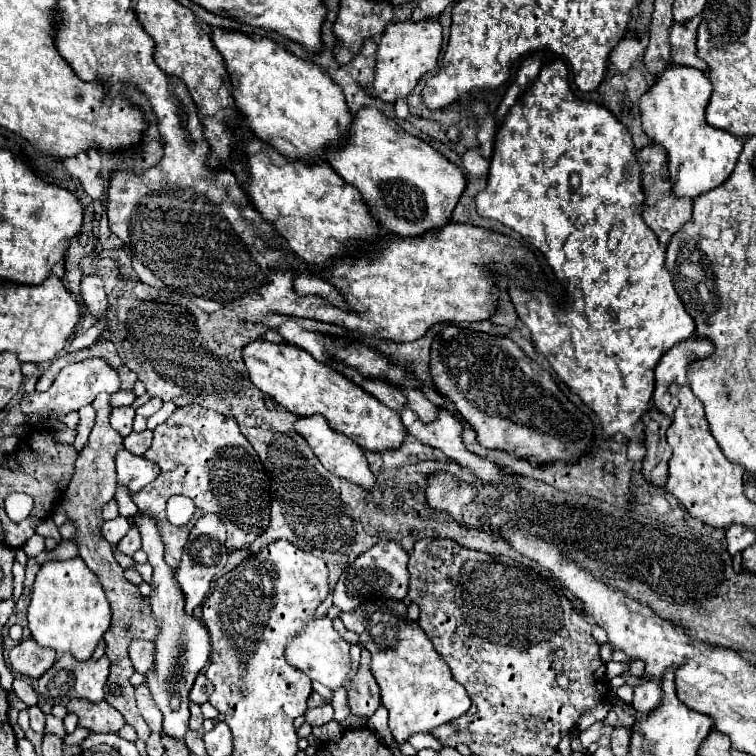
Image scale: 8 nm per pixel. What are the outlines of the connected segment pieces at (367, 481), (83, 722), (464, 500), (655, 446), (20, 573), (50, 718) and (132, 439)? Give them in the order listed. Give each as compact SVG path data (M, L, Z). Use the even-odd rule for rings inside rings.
M322 415L300 417L300 419L294 423L294 431L298 431L298 435L302 435L302 437L308 441L310 449L314 451L314 455L318 457L318 461L320 461L328 471L332 471L334 475L338 475L338 477L342 477L342 479L346 479L346 481L352 481L352 483L368 489L368 491L374 487L376 477L374 477L374 473L370 471L370 467L368 467L368 461L366 461L366 457L364 457L364 451L362 451L356 443L352 443L350 439L346 439L346 435L340 435L340 433L332 431Z
M72 699L66 707L80 717L80 727L86 727L94 733L118 733L126 725L122 715L106 701L90 703L88 699Z
M438 473L436 477L428 479L426 499L430 507L450 513L460 525L464 525L462 509L468 507L476 499L476 489L468 483L460 483L450 473Z
M650 407L644 415L642 421L646 425L644 429L644 443L646 443L646 457L642 461L642 473L646 481L652 485L664 487L668 479L668 459L672 455L670 445L666 441L666 429L670 427L672 419L660 413L656 407Z
M14 563L14 595L12 595L12 599L14 599L14 603L18 603L18 599L20 599L20 595L22 595L22 583L24 583L24 569L20 567L20 563Z
M48 713L48 715L46 715L46 733L54 733L54 735L58 735L58 737L62 739L62 737L66 735L62 719L58 719L58 717L54 717L52 713Z
M142 431L142 433L130 433L124 437L124 447L136 455L144 455L150 449L152 443L152 431Z

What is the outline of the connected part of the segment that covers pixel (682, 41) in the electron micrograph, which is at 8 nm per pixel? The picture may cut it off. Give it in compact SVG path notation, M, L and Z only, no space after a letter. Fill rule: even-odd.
M700 17L688 19L686 23L672 23L670 27L670 47L672 47L672 63L690 65L696 69L706 69L706 63L696 55L696 27Z

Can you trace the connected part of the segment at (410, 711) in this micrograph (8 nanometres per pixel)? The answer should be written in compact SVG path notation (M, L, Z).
M378 599L378 601L364 603L354 613L340 613L344 627L358 633L360 643L372 653L370 669L374 673L376 683L380 685L382 705L388 709L388 721L390 721L390 729L396 743L404 743L414 733L428 733L442 723L450 723L454 717L460 717L470 709L470 697L466 689L458 681L454 681L450 667L436 653L432 641L426 637L420 625L408 619L406 609L408 609L406 603L400 599Z

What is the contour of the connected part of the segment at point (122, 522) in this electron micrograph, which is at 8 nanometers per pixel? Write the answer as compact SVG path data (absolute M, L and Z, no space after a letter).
M116 517L112 521L106 521L104 523L104 539L110 545L116 545L128 533L130 527L132 527L132 521L126 519L126 517Z

